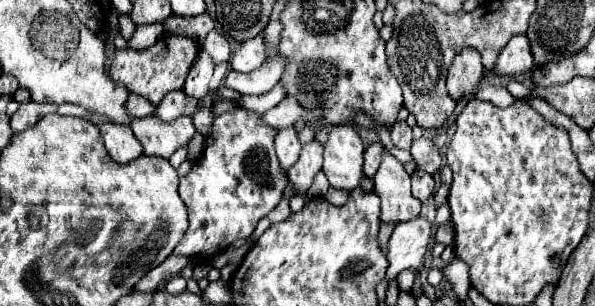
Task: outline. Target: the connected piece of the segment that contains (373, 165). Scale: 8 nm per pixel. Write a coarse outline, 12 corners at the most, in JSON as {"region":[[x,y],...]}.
{"region":[[380,142],[364,152],[364,174],[378,172],[384,146]]}

